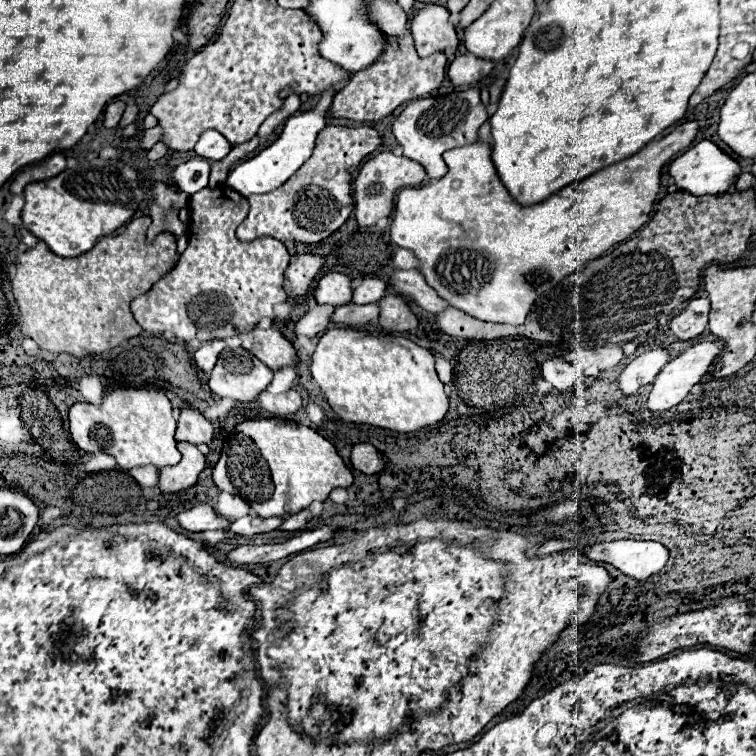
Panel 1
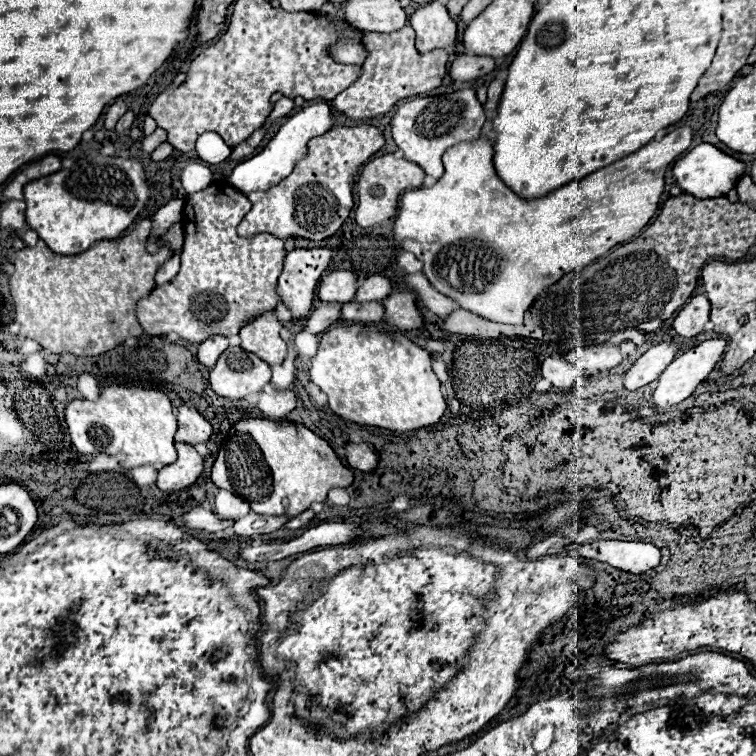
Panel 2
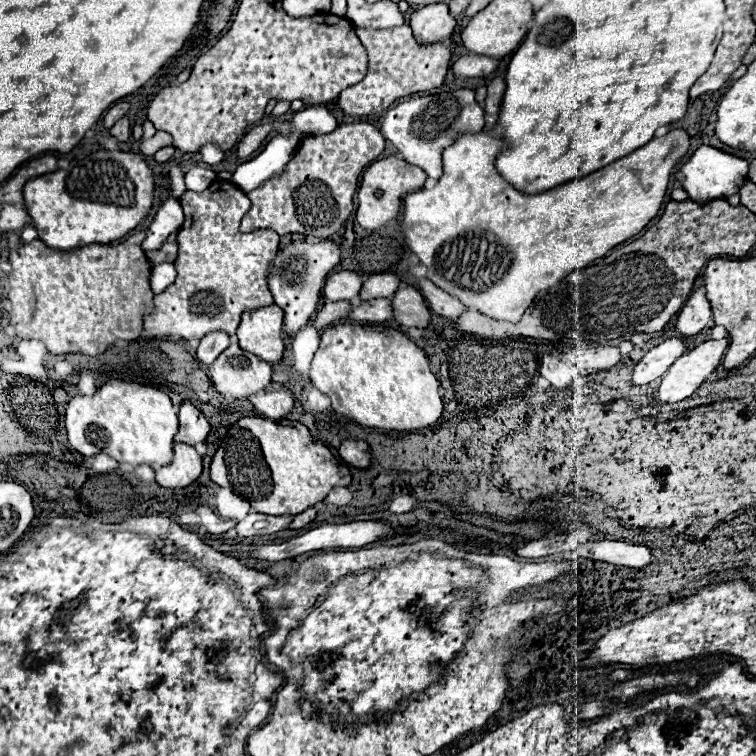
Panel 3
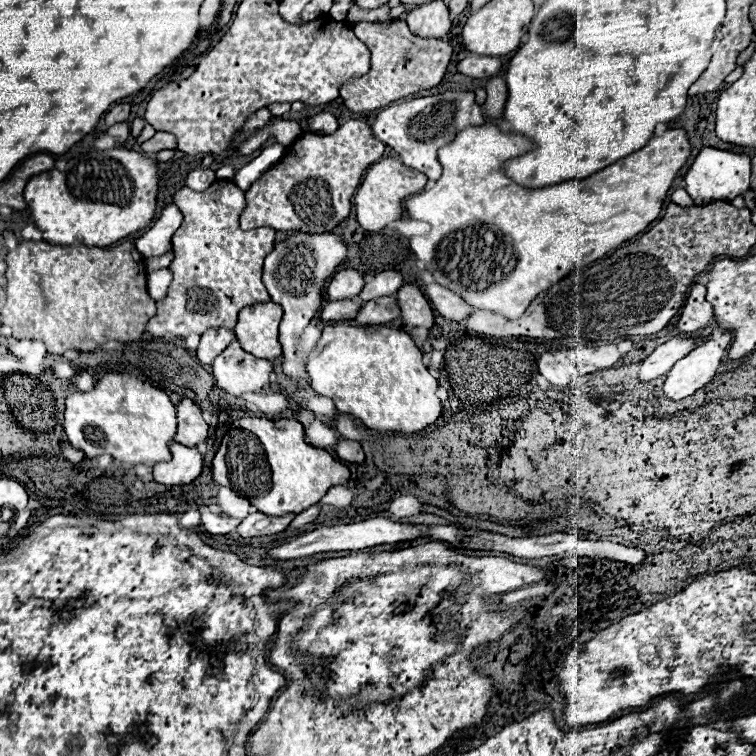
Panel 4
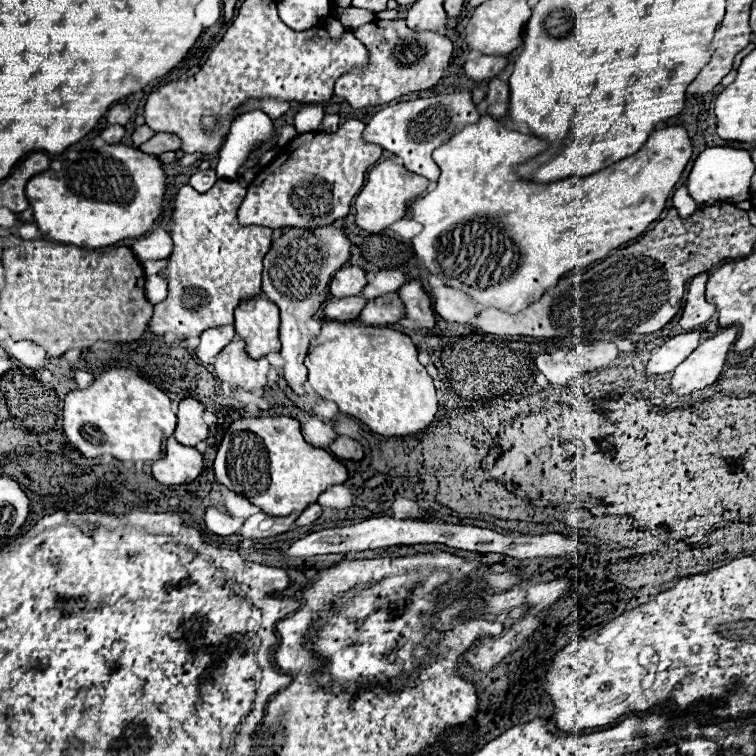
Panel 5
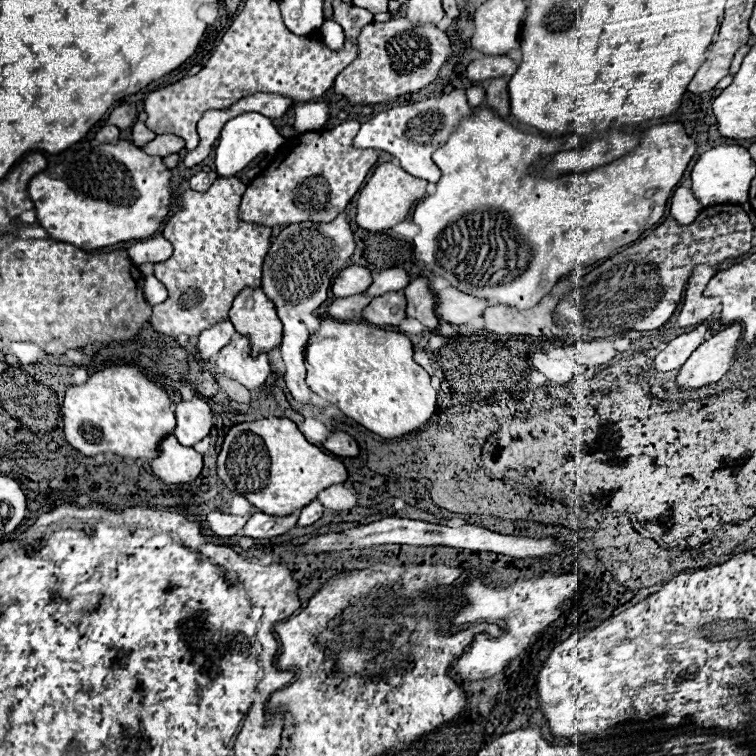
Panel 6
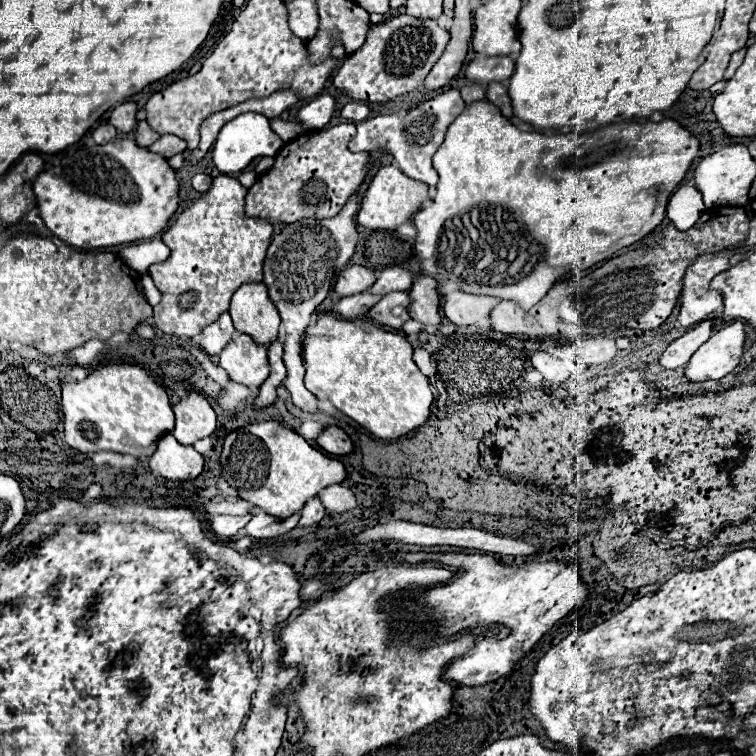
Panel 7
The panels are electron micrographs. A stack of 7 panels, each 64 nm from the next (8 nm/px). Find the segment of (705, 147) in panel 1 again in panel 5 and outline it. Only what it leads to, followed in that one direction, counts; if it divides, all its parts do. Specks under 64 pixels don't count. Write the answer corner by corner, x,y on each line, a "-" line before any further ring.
706,148
694,160
694,166
688,174
688,192
698,204
716,204
716,202
742,202
750,196
750,178
754,174
754,164
746,150
736,148

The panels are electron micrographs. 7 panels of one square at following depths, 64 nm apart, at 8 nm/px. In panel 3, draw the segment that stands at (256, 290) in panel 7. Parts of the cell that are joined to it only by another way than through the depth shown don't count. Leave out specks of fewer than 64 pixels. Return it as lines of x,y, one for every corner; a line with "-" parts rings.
278,306
258,308
242,314
238,328
240,348
256,354
260,360
276,364
282,360
284,342
282,342
282,318
284,312

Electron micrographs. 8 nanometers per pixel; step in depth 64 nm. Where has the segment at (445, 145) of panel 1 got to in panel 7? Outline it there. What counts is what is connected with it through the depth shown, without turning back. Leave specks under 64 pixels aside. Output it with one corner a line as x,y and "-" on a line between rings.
448,90
432,100
426,100
422,104
418,104
412,110
404,110
402,112
394,112
394,114
379,115
375,118
369,118
364,122
356,124
356,136
350,140
348,148
352,152
364,152
372,148
388,150
388,152
396,152
396,162
400,164
400,170
420,182
426,182
428,186
436,186
438,184
438,174
432,168
432,154
440,148
440,144
444,142
444,134
448,130
448,126
462,114
462,110
466,108
460,90

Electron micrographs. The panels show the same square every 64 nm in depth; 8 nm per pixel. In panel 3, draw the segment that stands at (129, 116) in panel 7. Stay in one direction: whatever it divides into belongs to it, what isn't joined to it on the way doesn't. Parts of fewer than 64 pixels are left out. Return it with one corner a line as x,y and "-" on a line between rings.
116,102
116,104
106,112
106,116
104,116
104,128
112,128
116,120
120,120
122,116
126,116
128,108
130,108
130,104
126,104
126,102

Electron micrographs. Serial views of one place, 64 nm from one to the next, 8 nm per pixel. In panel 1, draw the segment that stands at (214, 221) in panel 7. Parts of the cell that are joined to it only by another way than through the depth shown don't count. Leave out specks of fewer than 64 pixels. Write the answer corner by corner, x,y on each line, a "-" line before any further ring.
220,184
218,188
204,188
190,196
188,204
192,212
192,222
188,226
188,248
182,252
180,262
172,272
160,278
146,294
136,296
132,300
132,314
138,324
148,332
172,332
176,338
190,340
224,340
230,336
238,336
254,328
262,318
276,318
274,306
288,300
288,294
282,288
284,272
290,262
290,254
280,240
260,238
254,242
236,240
234,232
238,224
248,214
248,200
240,196
236,190

